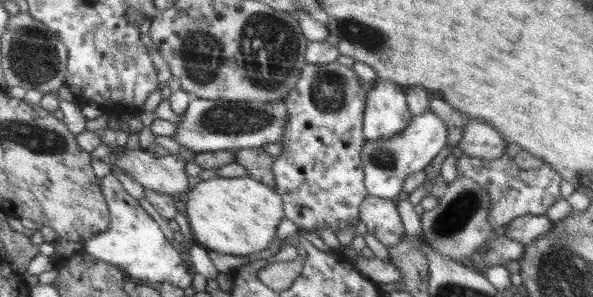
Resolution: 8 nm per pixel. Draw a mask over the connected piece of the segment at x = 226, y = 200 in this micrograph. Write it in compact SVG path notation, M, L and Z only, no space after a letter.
M249 175L202 181L187 190L183 198L195 242L207 249L237 256L268 248L284 216L281 196Z

